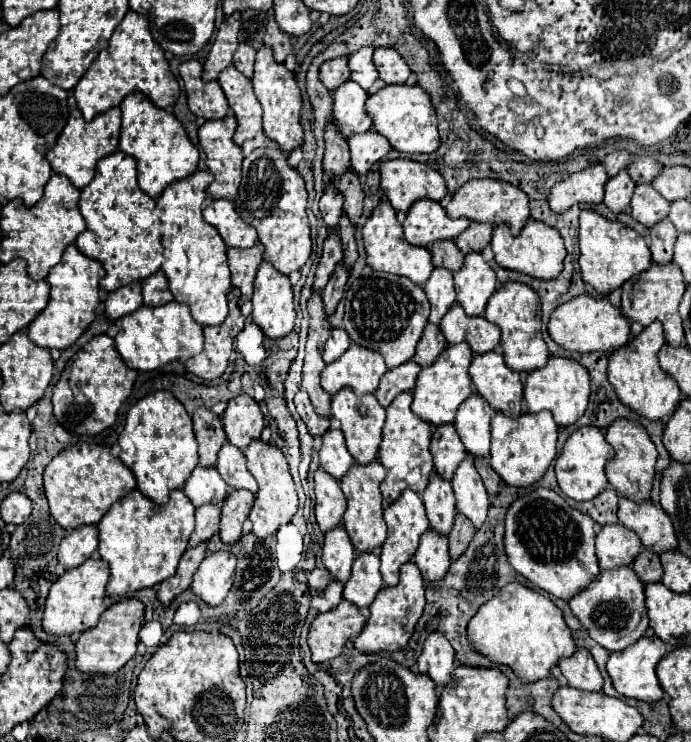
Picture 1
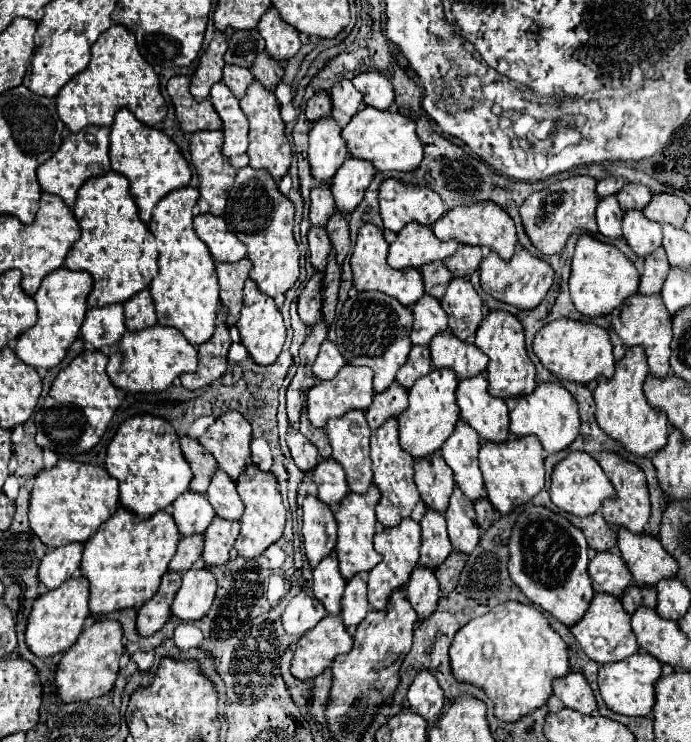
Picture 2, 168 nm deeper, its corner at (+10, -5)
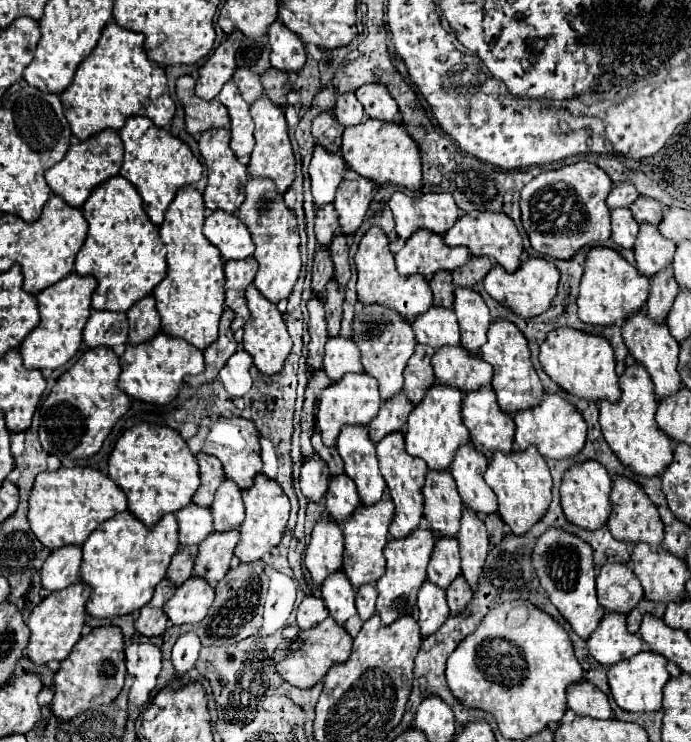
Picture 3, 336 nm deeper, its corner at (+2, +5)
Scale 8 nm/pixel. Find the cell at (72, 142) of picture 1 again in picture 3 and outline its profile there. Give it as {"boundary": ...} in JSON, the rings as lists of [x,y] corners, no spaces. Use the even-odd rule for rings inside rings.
{"boundary":[[[110,128],[102,130],[78,144],[72,144],[66,156],[58,164],[54,164],[50,170],[46,170],[46,182],[54,194],[62,196],[66,202],[80,208],[98,184],[102,184],[106,178],[116,176],[120,172],[122,156],[124,156],[124,148],[122,148],[122,140],[118,132]]]}

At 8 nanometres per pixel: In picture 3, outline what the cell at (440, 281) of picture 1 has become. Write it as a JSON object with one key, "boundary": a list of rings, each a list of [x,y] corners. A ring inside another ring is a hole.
{"boundary":[[[430,306],[424,314],[420,314],[412,322],[412,328],[414,328],[416,340],[432,348],[460,342],[460,328],[452,308]]]}

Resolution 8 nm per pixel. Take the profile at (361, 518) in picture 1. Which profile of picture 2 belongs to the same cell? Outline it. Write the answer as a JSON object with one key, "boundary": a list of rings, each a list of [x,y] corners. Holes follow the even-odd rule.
{"boundary":[[[372,484],[368,494],[354,494],[350,492],[338,506],[336,512],[336,522],[338,522],[338,542],[334,548],[334,554],[338,558],[338,566],[342,572],[344,580],[350,580],[354,574],[360,572],[370,572],[378,562],[380,556],[376,554],[374,546],[372,546],[372,538],[376,534],[376,514],[374,514],[374,506],[378,504],[378,488]]]}

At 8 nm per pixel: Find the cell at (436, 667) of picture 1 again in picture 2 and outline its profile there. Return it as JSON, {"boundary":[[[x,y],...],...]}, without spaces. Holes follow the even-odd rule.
{"boundary":[[[428,670],[418,672],[416,680],[412,682],[408,690],[408,704],[416,714],[426,718],[428,724],[434,724],[440,718],[444,710],[444,692]]]}

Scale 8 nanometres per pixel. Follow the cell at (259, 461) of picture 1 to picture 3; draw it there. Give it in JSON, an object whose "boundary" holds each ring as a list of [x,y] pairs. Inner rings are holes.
{"boundary":[[[258,474],[254,478],[254,484],[246,490],[242,490],[242,500],[246,504],[246,518],[242,522],[240,530],[240,542],[236,544],[234,554],[240,558],[240,562],[254,562],[260,560],[264,554],[268,554],[274,546],[280,544],[282,532],[286,528],[288,516],[290,516],[290,500],[282,492],[280,484],[276,480],[270,480],[264,474]]]}

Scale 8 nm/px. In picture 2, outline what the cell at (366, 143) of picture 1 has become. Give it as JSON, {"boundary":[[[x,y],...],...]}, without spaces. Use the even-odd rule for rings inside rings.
{"boundary":[[[348,158],[338,174],[332,180],[330,192],[334,196],[334,204],[336,204],[336,212],[340,214],[350,214],[356,210],[356,206],[362,202],[364,192],[368,188],[368,184],[374,178],[374,166],[366,160],[358,160],[358,158]]]}

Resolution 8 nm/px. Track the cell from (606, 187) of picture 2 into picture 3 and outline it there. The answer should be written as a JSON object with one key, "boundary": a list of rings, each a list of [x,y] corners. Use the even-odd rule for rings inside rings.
{"boundary":[[[618,182],[614,184],[612,192],[606,198],[608,208],[618,208],[618,206],[630,206],[638,198],[638,190],[632,182]]]}

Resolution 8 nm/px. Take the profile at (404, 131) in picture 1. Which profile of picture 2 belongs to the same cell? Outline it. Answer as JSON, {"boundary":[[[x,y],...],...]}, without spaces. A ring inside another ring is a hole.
{"boundary":[[[364,106],[362,110],[358,110],[358,114],[352,116],[348,126],[342,130],[342,138],[346,140],[348,154],[360,160],[370,160],[376,172],[412,172],[422,162],[422,142],[416,136],[414,128],[416,124],[402,114]]]}

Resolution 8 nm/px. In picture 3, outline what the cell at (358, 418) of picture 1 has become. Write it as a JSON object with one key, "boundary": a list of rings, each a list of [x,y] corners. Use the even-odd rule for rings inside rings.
{"boundary":[[[344,426],[336,448],[344,460],[344,472],[354,480],[362,502],[378,502],[384,496],[386,482],[378,468],[376,444],[368,436],[368,426]]]}

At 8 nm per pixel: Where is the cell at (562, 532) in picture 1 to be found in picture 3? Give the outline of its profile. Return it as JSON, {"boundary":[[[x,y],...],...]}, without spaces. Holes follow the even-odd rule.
{"boundary":[[[550,526],[534,544],[532,568],[550,602],[572,624],[574,632],[586,640],[604,616],[604,608],[600,606],[596,596],[596,574],[590,544],[574,534],[568,534],[564,528]]]}

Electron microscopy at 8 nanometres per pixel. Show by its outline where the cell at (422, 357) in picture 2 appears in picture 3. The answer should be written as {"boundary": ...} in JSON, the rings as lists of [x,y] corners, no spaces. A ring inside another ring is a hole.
{"boundary":[[[418,344],[414,356],[410,358],[410,364],[406,366],[406,376],[404,376],[404,388],[402,392],[412,400],[412,404],[418,404],[422,400],[422,392],[430,388],[430,384],[436,380],[434,370],[432,370],[432,360],[434,348],[426,344]]]}

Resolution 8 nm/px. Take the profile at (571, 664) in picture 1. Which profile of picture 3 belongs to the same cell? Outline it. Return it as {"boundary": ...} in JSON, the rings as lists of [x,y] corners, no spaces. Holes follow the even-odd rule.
{"boundary":[[[580,680],[568,688],[568,706],[578,716],[592,716],[592,718],[612,716],[608,696],[588,680]]]}

